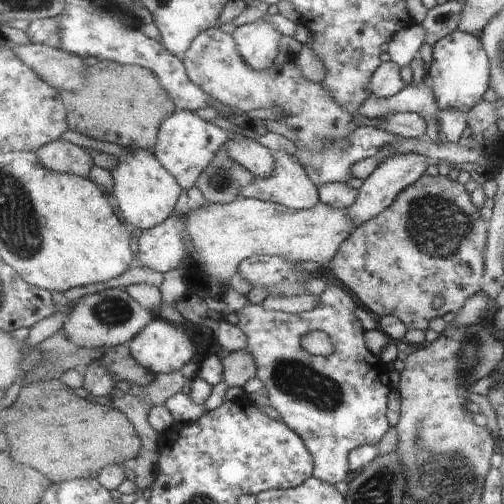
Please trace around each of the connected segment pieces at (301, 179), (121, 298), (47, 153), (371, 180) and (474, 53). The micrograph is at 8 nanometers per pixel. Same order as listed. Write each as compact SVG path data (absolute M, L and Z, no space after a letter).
M273 151L276 171L273 180L261 182L263 194L292 209L310 209L320 203L318 186L312 182L305 167L284 151Z
M114 288L83 297L67 313L62 328L77 346L90 349L93 347L108 348L127 344L154 317L155 314L141 306L125 288Z
M59 139L42 146L36 153L40 157L40 163L47 168L90 178L93 160L81 146Z
M415 153L395 154L384 164L378 165L359 188L357 202L348 208L348 216L354 219L354 228L357 230L363 223L377 218L393 201L398 194L408 186L420 180L427 172L427 158Z
M455 31L433 46L432 62L427 75L433 81L433 92L442 111L457 109L468 114L489 90L490 74L491 61L479 37Z

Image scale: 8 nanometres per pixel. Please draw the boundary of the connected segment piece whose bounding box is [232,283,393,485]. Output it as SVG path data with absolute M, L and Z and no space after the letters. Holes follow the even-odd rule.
M337 283L335 285L327 285L323 293L320 295L320 303L317 307L310 311L303 311L300 313L286 313L283 311L268 311L263 310L261 304L248 304L239 311L232 319L239 325L248 336L248 348L250 353L256 358L258 364L257 377L261 379L264 384L264 393L268 395L269 404L278 412L285 423L287 423L304 441L308 446L309 452L315 457L316 468L313 471L315 477L319 480L325 481L329 484L339 484L343 482L347 476L349 476L349 470L351 470L351 464L349 462L349 453L356 448L363 445L373 445L379 444L381 438L391 430L391 424L387 420L387 393L391 392L391 380L389 380L389 366L381 358L380 354L373 354L367 346L365 346L365 327L361 322L358 315L355 314L355 309L358 309L357 302L355 298L351 296L351 291L343 286L339 286ZM323 331L326 332L334 344L334 352L328 357L321 355L314 355L310 353L307 349L303 348L303 342L309 339L309 337L314 336L315 332Z

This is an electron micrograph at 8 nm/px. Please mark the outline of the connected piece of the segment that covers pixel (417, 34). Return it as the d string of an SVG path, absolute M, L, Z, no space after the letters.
M419 24L398 32L388 44L388 54L391 60L400 66L411 64L418 57L421 46L426 43L428 32Z

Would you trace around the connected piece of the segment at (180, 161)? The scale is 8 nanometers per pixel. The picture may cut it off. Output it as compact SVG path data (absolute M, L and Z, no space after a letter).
M177 109L177 112L161 123L159 141L154 153L161 164L164 164L165 168L168 168L169 172L177 177L182 188L189 190L196 186L199 176L213 162L218 150L227 141L233 140L235 135L235 132L221 129L199 116L195 116L190 110Z

